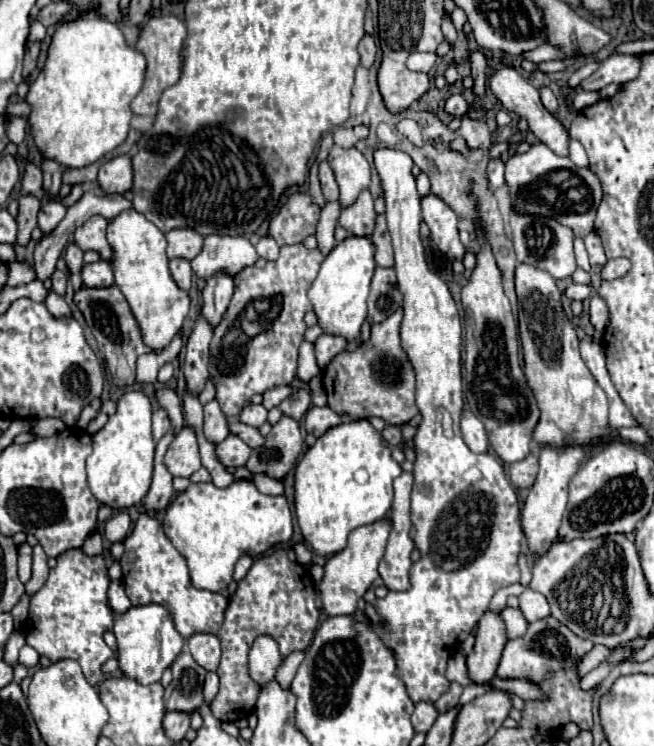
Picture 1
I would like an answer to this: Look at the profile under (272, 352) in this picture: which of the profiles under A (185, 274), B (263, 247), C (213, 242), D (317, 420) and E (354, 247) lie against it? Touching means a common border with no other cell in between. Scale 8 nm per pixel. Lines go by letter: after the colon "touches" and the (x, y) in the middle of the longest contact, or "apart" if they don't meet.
A: apart
B: touches (272, 259)
C: touches (246, 267)
D: apart
E: touches (312, 282)

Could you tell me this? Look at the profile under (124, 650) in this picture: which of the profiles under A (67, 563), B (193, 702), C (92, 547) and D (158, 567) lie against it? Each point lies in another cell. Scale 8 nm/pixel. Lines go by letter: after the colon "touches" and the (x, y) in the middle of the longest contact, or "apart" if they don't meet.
A: touches (113, 622)
B: touches (177, 657)
C: apart
D: touches (168, 611)

